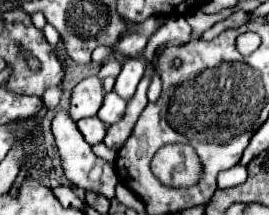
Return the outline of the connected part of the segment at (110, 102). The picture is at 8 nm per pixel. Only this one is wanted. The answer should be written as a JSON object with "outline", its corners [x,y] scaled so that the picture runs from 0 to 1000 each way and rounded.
{"outline":[[[409,423],[409,433],[387,442],[387,479],[379,479],[372,516],[364,516],[364,553],[372,553],[394,591],[409,591],[416,572],[431,572],[431,563],[454,553],[461,507],[468,507],[468,470],[446,460],[424,423]]]}

